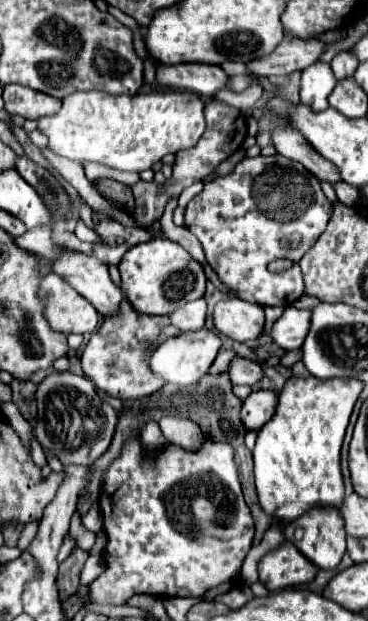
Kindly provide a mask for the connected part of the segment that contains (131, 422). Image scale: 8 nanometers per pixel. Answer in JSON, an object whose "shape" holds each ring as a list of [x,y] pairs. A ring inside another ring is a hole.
{"shape":[[[206,374],[198,384],[194,386],[188,386],[188,388],[180,388],[180,386],[174,386],[174,384],[166,384],[162,390],[158,390],[156,394],[148,396],[148,398],[140,398],[140,400],[134,400],[134,402],[126,402],[126,414],[118,420],[118,426],[116,426],[116,434],[112,438],[112,444],[110,448],[98,458],[98,462],[94,462],[92,466],[92,482],[90,486],[84,490],[84,492],[90,492],[92,496],[98,496],[100,490],[102,490],[102,482],[104,482],[104,468],[120,454],[120,448],[124,444],[124,440],[134,432],[134,430],[140,430],[142,424],[146,420],[160,420],[162,416],[182,416],[182,418],[190,418],[194,420],[206,438],[210,440],[218,440],[218,442],[228,442],[232,448],[234,448],[234,454],[236,454],[236,464],[238,464],[238,472],[240,472],[240,482],[242,482],[242,490],[244,490],[244,498],[252,510],[252,516],[254,516],[254,522],[256,522],[256,536],[254,536],[254,544],[260,542],[262,534],[266,532],[266,528],[272,524],[272,520],[264,514],[264,510],[258,506],[258,498],[256,498],[256,488],[254,488],[254,478],[252,478],[252,452],[246,448],[244,444],[244,434],[246,434],[246,428],[242,426],[242,420],[240,420],[240,408],[242,408],[242,400],[238,396],[232,394],[230,390],[230,378],[228,374],[218,374],[218,376],[212,376],[212,374]]]}

